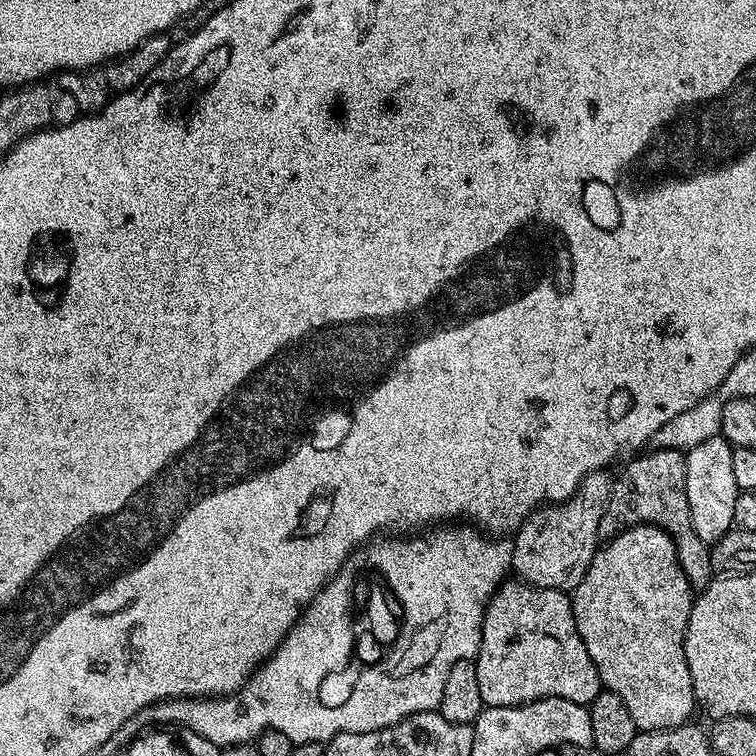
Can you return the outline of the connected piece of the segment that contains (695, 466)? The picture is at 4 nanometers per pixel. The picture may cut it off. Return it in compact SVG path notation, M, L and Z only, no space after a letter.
M718 435L706 438L706 442L698 442L698 446L687 449L684 457L686 470L686 502L690 502L690 522L694 526L694 534L702 538L710 546L731 532L734 525L734 502L740 487L734 482L734 454L732 445Z

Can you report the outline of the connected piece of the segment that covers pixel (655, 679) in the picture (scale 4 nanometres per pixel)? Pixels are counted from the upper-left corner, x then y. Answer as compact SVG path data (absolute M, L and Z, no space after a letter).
M640 524L611 537L597 551L590 562L590 570L586 570L586 578L582 578L570 599L578 634L582 642L586 642L586 650L598 670L601 685L626 702L626 710L630 710L636 729L657 732L681 728L689 723L693 719L692 711L698 708L694 686L690 682L690 666L686 666L684 653L684 635L688 629L694 589L678 562L674 542L664 530L652 524Z

